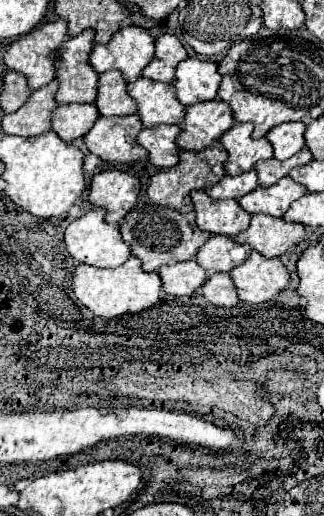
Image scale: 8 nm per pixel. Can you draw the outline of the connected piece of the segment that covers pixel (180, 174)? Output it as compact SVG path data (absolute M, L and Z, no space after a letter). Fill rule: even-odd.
M210 146L206 150L200 150L200 152L180 150L180 162L174 168L162 170L156 176L152 176L152 180L148 184L148 190L146 190L150 202L154 202L158 206L164 206L164 208L170 208L170 210L176 210L176 212L182 212L182 214L192 212L194 204L192 204L190 192L192 190L204 190L204 188L220 182L226 176L226 170L224 170L226 158L228 158L226 150L222 150L218 146Z

